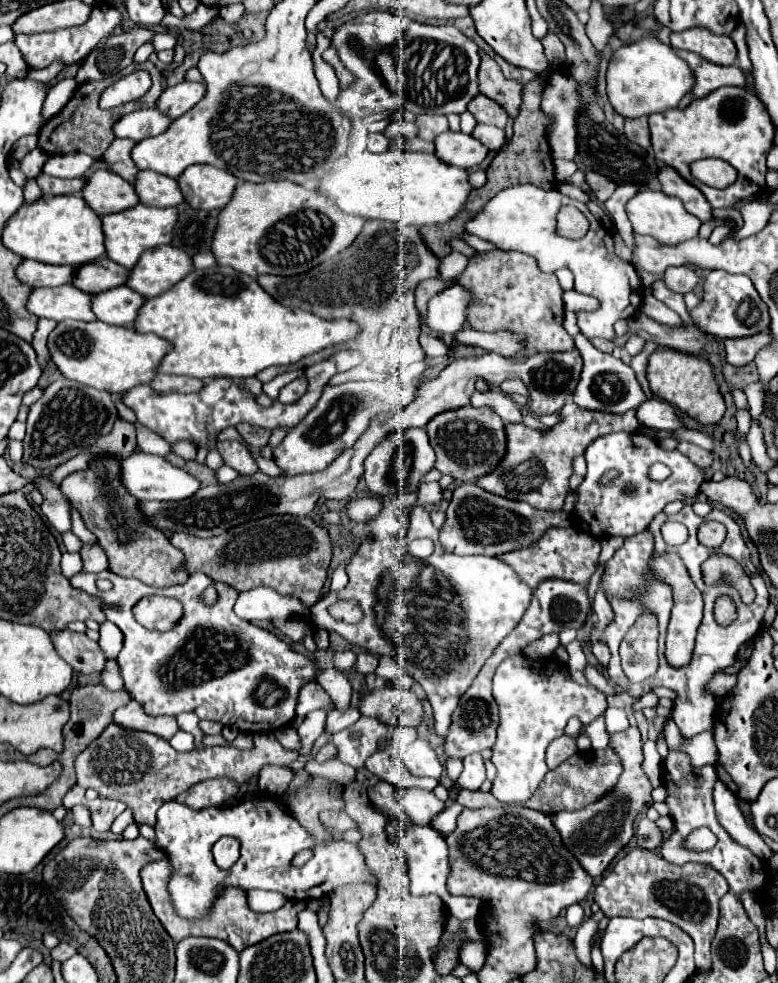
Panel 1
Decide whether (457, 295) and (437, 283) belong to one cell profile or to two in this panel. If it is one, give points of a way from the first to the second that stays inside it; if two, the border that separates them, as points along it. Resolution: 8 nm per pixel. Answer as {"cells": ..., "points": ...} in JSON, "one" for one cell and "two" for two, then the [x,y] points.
{"cells":"two","points":[[422,317],[425,317],[427,315],[428,303],[431,301],[431,298],[439,294],[439,292],[443,292],[445,288],[448,288],[448,285]]}

